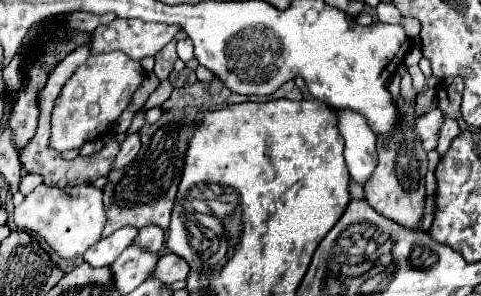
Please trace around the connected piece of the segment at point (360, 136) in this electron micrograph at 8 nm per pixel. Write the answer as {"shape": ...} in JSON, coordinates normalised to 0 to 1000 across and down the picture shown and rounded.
{"shape":[[[709,368],[705,443],[717,470],[717,544],[730,605],[746,625],[759,625],[763,598],[771,598],[784,564],[784,470],[763,409],[726,368]]]}

